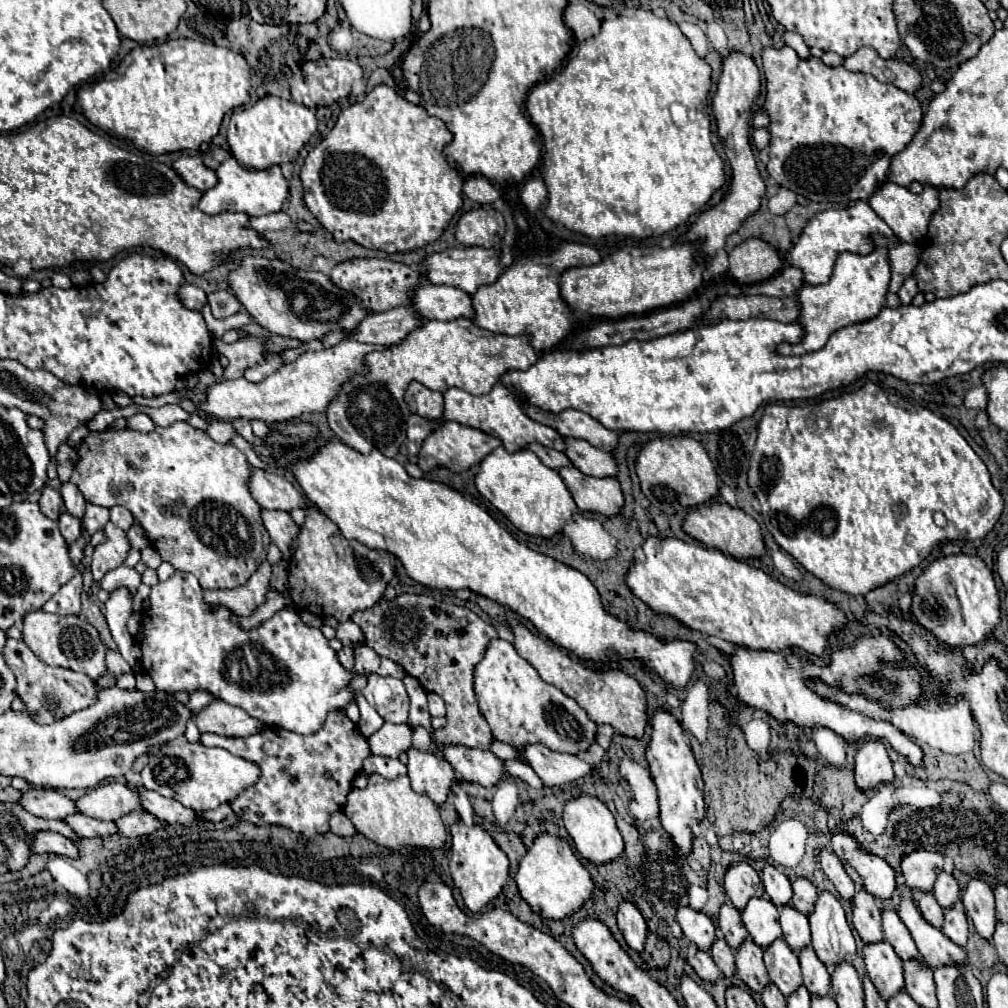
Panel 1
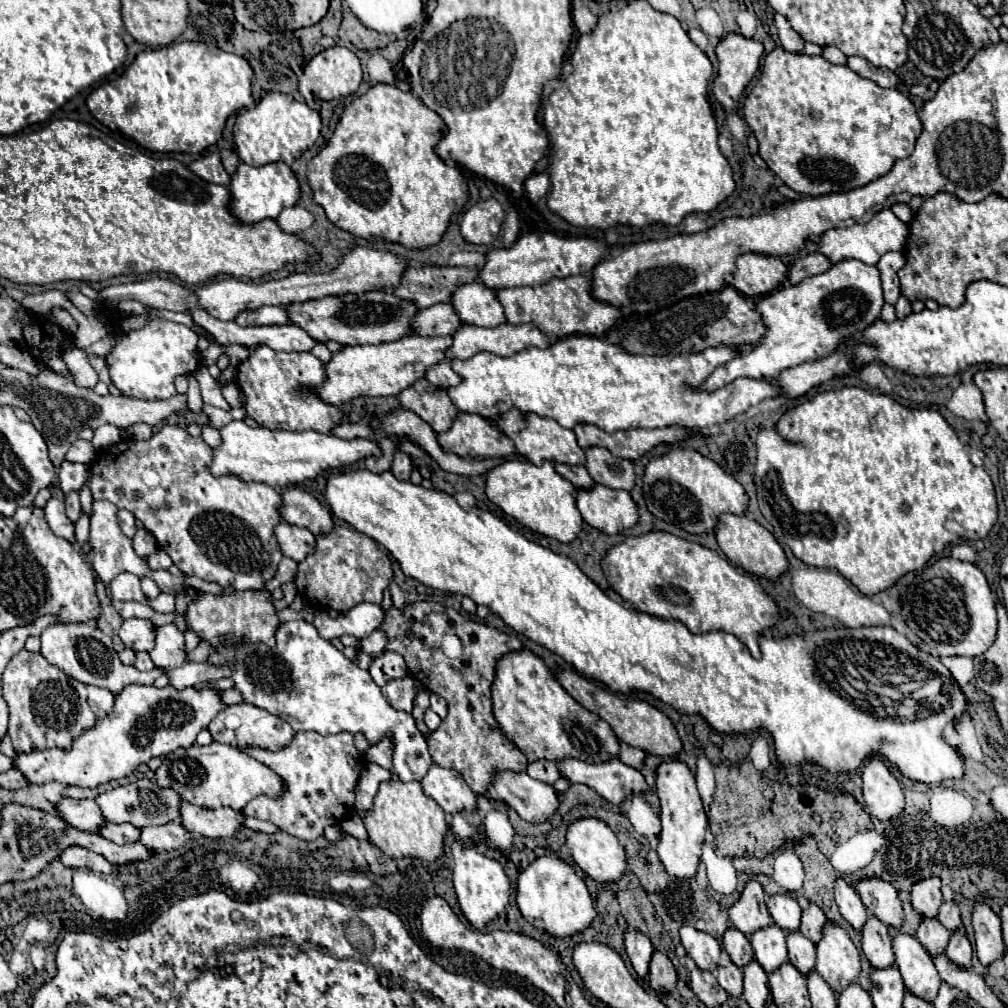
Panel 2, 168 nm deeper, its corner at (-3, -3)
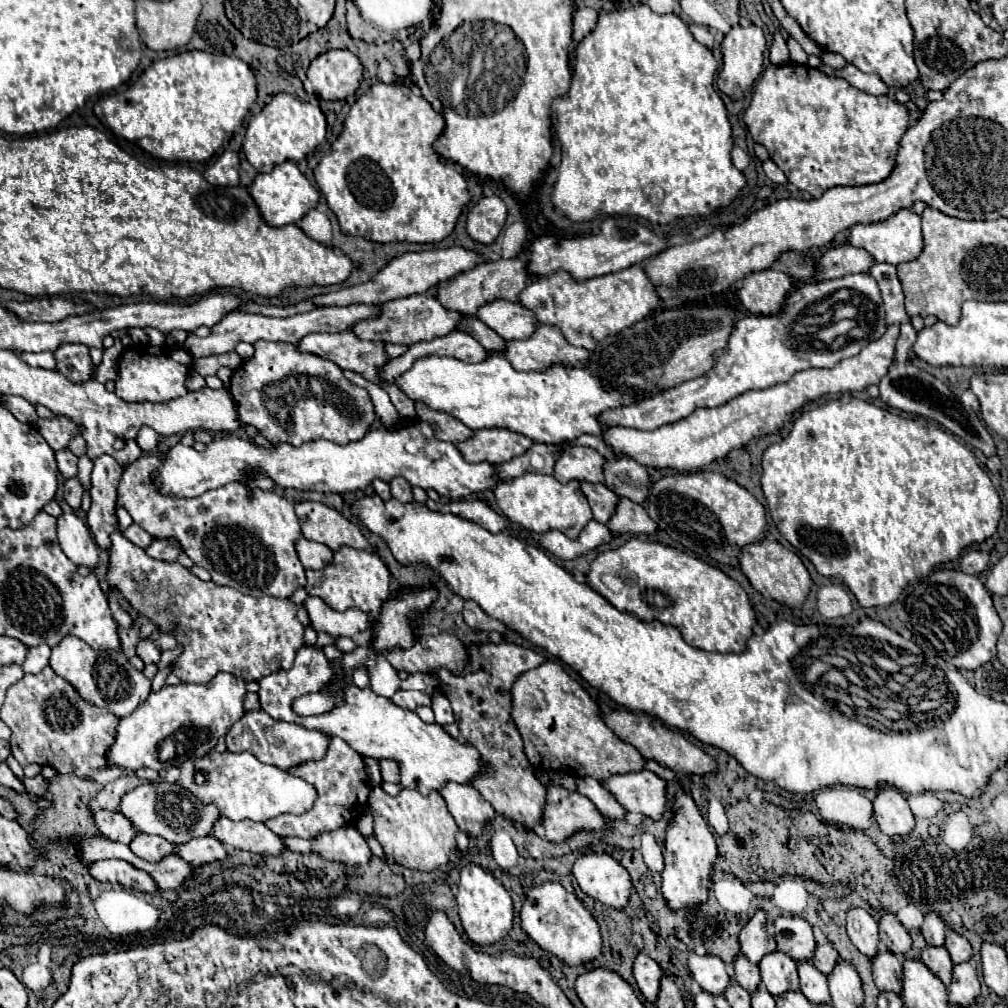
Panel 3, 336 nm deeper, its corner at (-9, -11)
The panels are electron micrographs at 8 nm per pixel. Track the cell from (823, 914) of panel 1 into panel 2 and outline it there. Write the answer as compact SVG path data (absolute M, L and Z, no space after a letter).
M827 920L823 926L821 940L817 942L817 964L815 970L823 976L823 980L833 988L833 992L841 992L847 984L857 982L861 972L861 958L851 942L845 928Z

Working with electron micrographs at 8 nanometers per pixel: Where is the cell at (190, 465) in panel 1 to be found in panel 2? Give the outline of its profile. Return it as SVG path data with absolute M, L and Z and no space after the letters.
M165 424L145 442L125 440L101 450L99 458L89 468L91 476L87 486L95 500L109 500L141 520L157 538L159 548L171 556L173 564L183 574L195 574L235 590L261 590L263 584L275 576L277 564L283 558L273 534L273 528L281 522L277 512L281 496L267 484L249 484L237 480L237 476L213 476L209 472L209 460L213 460L213 448L203 438L193 438L181 426Z

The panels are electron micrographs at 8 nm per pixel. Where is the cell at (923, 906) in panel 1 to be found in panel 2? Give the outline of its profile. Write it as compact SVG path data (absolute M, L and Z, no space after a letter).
M923 918L917 930L917 940L927 948L929 954L939 954L945 950L951 932L937 918Z

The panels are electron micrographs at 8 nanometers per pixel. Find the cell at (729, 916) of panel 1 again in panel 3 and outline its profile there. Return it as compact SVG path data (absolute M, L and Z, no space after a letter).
M737 956L735 962L735 982L739 986L743 986L747 992L755 992L761 984L761 976L759 976L759 968L755 964L751 964L745 956Z

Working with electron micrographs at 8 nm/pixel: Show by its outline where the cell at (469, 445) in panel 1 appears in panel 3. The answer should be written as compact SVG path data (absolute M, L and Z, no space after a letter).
M491 428L491 430L475 430L473 438L457 444L463 458L467 462L491 462L491 464L503 464L511 458L527 452L531 448L533 440L505 430L505 428Z

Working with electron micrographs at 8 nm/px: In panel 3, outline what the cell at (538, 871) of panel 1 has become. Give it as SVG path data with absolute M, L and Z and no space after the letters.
M545 882L527 892L521 908L521 928L533 942L563 960L567 966L579 966L601 956L599 924L591 912L557 882Z

